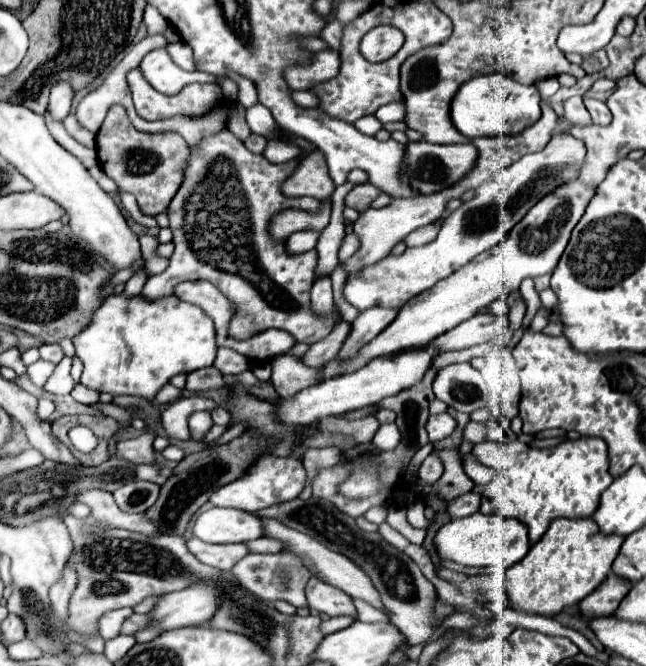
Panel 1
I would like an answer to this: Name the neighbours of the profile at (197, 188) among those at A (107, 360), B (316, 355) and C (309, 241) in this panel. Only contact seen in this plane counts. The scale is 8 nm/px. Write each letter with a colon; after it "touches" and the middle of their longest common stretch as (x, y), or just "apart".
A: touches (154, 300)
B: touches (327, 334)
C: touches (296, 253)

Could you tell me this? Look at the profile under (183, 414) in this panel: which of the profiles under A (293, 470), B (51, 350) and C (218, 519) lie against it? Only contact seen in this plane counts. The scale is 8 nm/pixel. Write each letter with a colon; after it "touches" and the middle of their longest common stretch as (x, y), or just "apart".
A: apart
B: apart
C: apart

